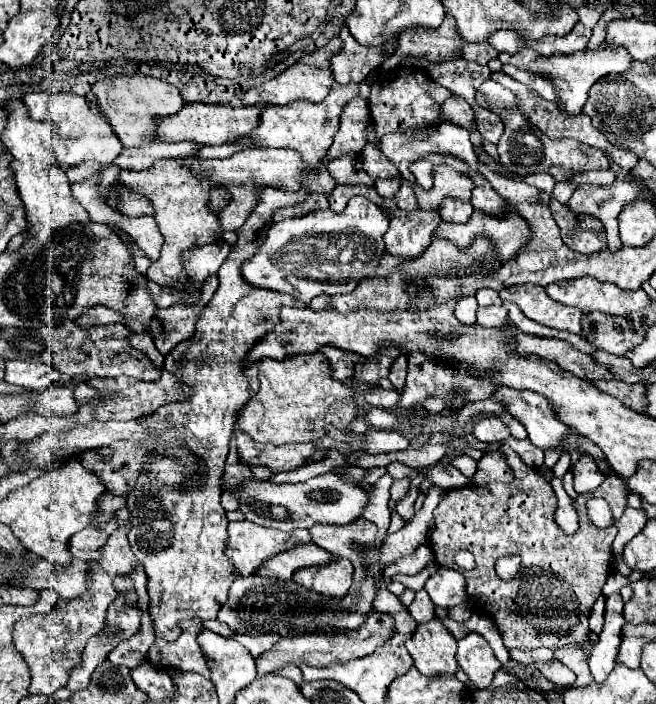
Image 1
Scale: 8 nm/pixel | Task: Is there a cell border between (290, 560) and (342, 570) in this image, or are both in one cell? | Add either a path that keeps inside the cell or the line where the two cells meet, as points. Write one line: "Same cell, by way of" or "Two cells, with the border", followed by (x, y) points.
Two cells, with the border (292, 580), (296, 572), (309, 567), (328, 566), (336, 558)

